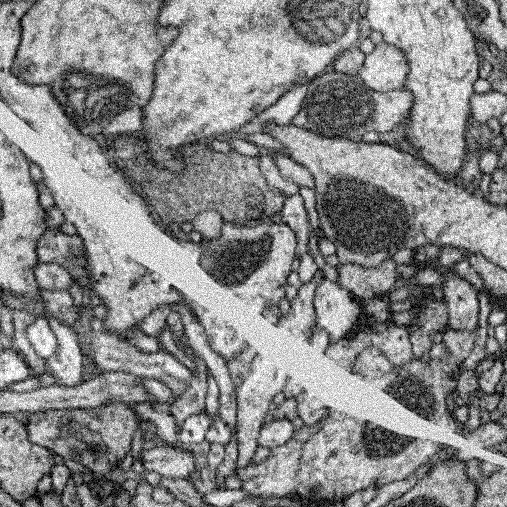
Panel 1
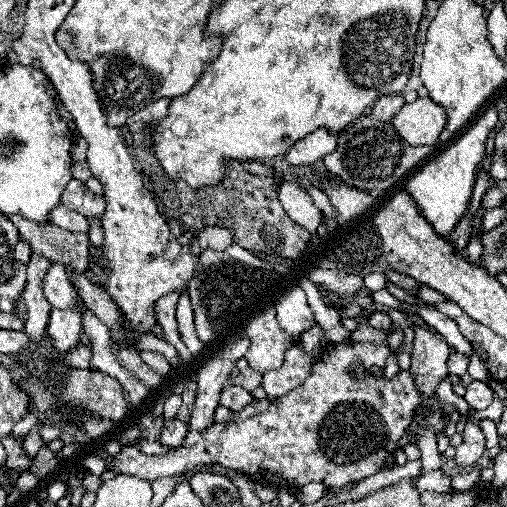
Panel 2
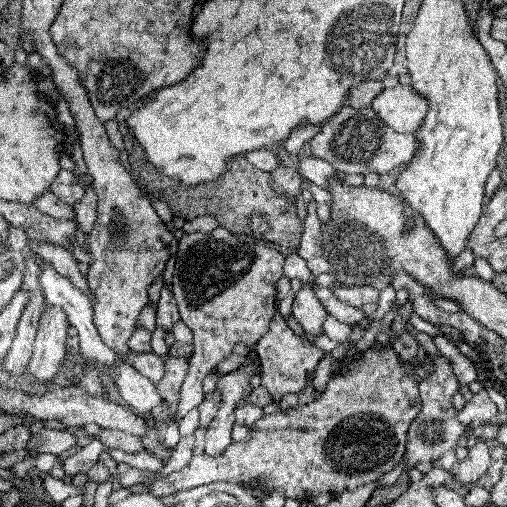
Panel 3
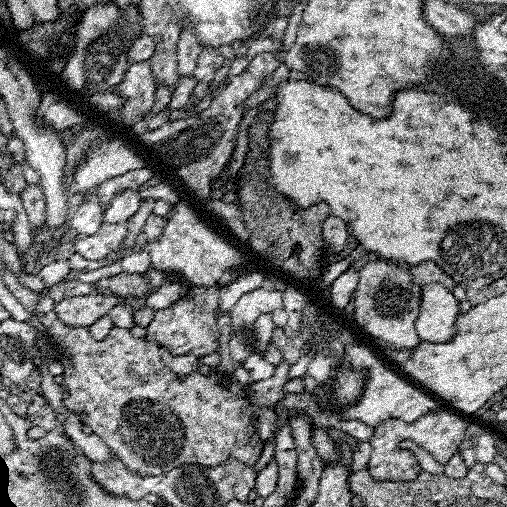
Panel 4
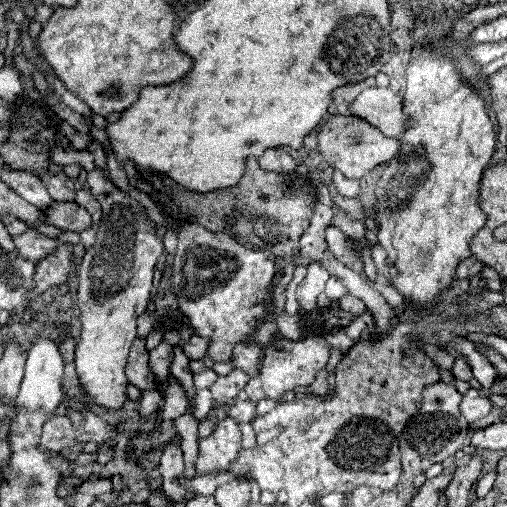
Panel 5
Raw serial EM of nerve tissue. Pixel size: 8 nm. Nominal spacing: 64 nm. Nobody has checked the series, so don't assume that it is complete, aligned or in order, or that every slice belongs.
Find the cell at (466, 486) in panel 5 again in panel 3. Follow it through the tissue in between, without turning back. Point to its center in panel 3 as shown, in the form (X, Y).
(477, 462)

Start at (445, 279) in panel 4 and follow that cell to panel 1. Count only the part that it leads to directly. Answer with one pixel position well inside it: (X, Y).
(348, 62)

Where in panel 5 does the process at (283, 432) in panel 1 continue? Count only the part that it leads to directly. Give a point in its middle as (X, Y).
(243, 411)

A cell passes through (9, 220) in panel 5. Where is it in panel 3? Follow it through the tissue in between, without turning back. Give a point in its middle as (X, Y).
(17, 237)

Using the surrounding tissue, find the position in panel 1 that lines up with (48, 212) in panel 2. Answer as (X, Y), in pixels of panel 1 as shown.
(24, 270)

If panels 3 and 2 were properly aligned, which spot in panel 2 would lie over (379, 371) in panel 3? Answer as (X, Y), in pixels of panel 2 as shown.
(367, 356)

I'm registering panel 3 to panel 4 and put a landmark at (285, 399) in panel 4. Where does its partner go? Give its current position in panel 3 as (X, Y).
(401, 315)

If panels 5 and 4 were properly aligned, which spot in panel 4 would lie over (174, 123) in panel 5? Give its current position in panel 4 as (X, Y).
(320, 127)

